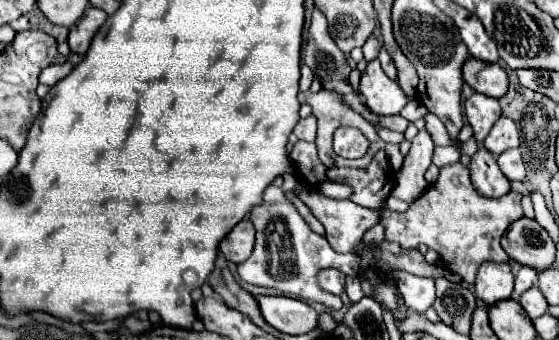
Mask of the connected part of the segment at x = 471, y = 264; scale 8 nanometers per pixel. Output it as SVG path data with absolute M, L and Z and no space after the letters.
M457 161L453 165L445 165L439 171L439 179L429 185L425 195L409 205L409 211L395 213L383 211L381 225L385 227L385 241L395 241L403 249L415 249L419 245L427 245L437 251L439 259L445 267L457 273L463 281L473 283L477 269L483 261L506 263L510 260L501 246L503 233L507 227L523 217L521 193L507 193L501 199L487 199L475 191L469 179L469 169Z

